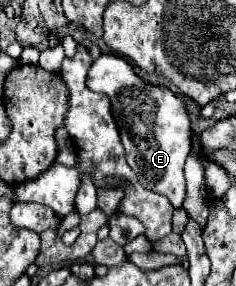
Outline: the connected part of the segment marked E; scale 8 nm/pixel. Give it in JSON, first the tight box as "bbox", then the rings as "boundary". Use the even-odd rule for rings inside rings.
{"bbox":[87,54,191,208],"boundary":[[[101,54],[93,62],[87,74],[87,88],[93,92],[103,92],[111,98],[127,164],[137,174],[139,184],[167,196],[173,208],[181,208],[185,200],[183,166],[191,154],[191,124],[181,98],[167,88],[145,84],[133,72],[133,66],[115,54]]]}

